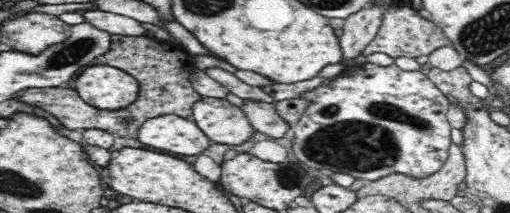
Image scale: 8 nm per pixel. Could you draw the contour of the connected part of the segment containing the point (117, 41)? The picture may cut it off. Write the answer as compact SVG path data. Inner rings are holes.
M112 35L108 52L94 59L94 65L98 63L118 68L130 74L138 82L140 90L132 104L126 108L105 111L86 104L75 89L65 86L27 88L19 99L26 104L32 106L36 104L44 108L70 130L100 129L108 131L115 138L135 138L142 123L157 116L174 114L182 118L190 118L194 104L202 99L191 82L191 72L195 69L194 57L175 44L159 42L150 37Z

